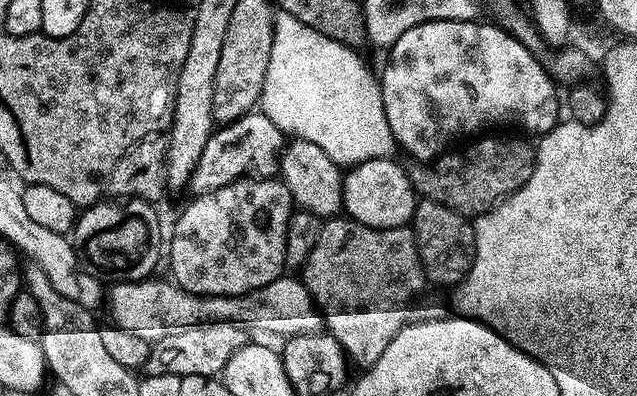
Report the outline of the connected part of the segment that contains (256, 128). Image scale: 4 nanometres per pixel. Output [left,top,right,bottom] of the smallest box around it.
[190,111,286,194]

